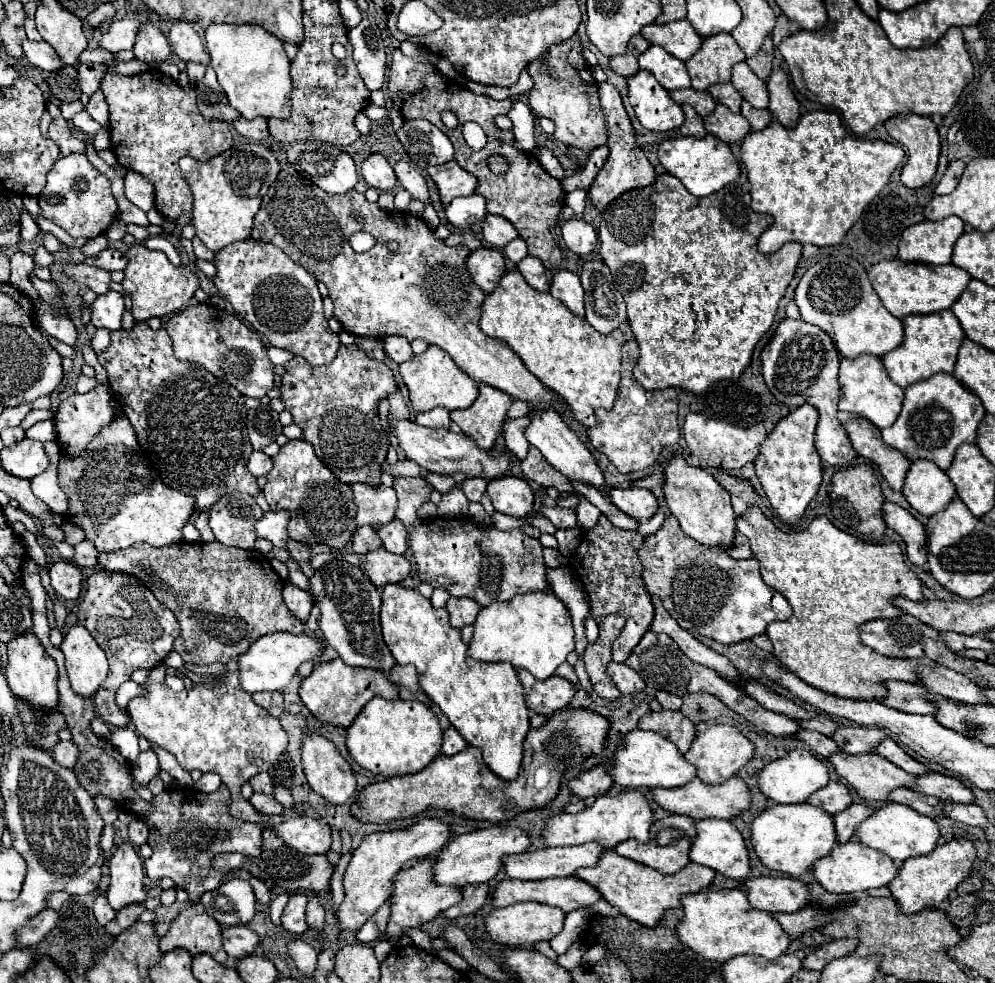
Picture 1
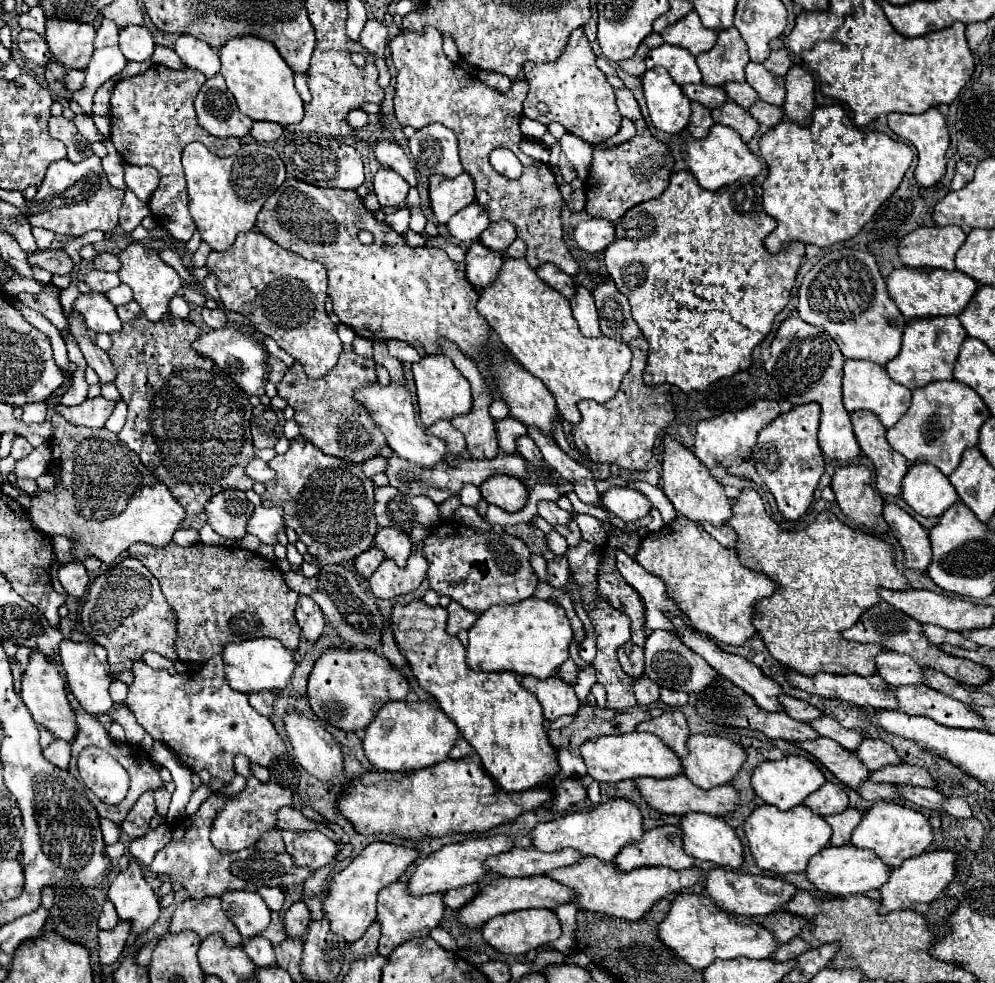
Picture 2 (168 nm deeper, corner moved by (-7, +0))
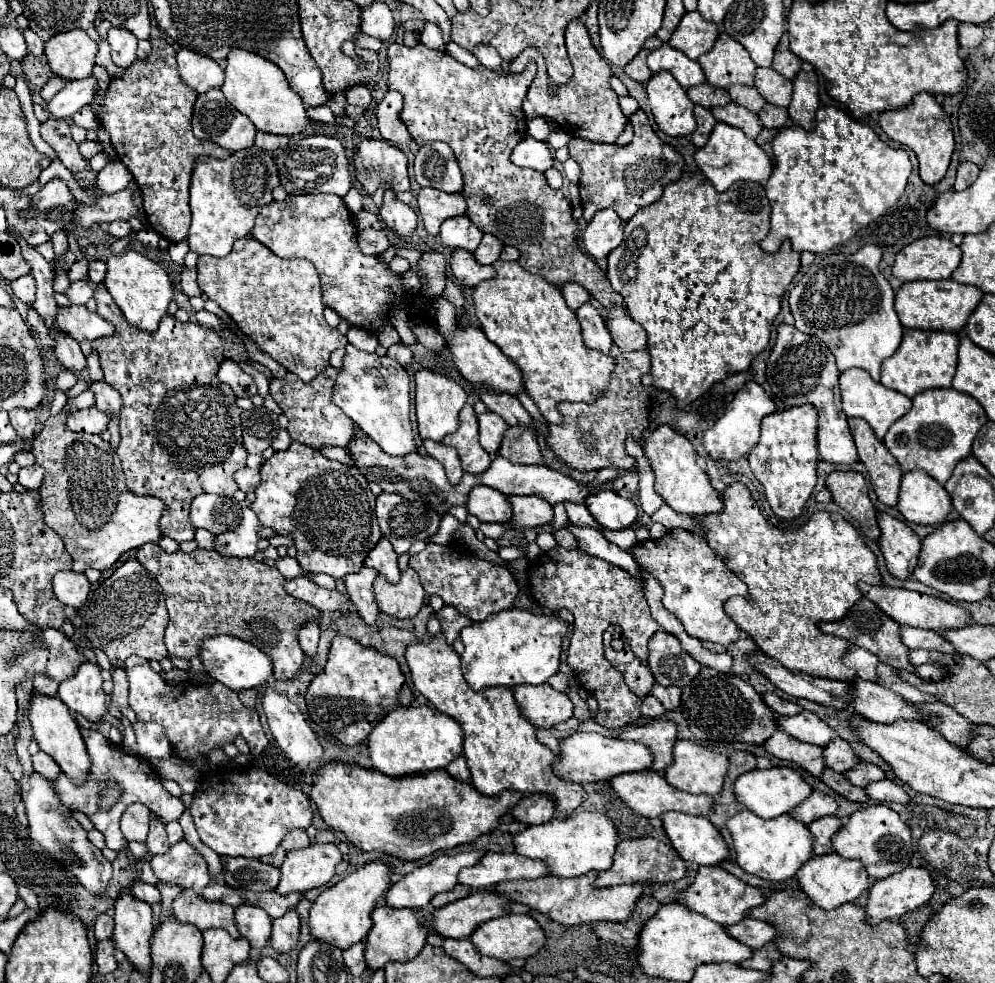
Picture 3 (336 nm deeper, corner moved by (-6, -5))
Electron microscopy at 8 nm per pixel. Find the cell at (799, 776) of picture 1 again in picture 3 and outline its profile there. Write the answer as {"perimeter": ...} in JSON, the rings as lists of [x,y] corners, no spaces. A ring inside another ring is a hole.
{"perimeter":[[[776,766],[770,770],[752,770],[742,774],[736,784],[734,792],[740,804],[744,804],[750,812],[758,814],[760,818],[776,818],[780,814],[790,812],[794,806],[798,806],[802,800],[806,800],[812,794],[812,786],[794,770],[788,766]]]}

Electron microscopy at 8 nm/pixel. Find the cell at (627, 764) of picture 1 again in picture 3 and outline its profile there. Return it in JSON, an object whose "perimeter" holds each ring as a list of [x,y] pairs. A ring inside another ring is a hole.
{"perimeter":[[[574,732],[568,738],[560,740],[560,756],[558,762],[554,764],[554,770],[558,776],[564,776],[566,780],[588,784],[588,782],[606,782],[626,772],[650,770],[652,762],[654,756],[644,744],[628,742],[620,738],[606,738],[596,732]]]}

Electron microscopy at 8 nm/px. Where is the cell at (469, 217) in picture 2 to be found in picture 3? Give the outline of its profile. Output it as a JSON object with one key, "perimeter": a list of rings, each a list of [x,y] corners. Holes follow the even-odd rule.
{"perimeter":[[[462,214],[442,222],[440,238],[450,248],[464,248],[474,252],[482,240],[482,232],[466,214]]]}

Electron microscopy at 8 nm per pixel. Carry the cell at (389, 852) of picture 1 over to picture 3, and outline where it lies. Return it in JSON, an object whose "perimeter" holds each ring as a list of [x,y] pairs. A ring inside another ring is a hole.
{"perimeter":[[[374,860],[356,868],[338,884],[322,890],[322,894],[314,900],[312,910],[310,910],[312,936],[316,940],[338,946],[340,950],[346,950],[352,944],[364,940],[372,928],[370,912],[376,908],[378,900],[386,896],[386,890],[392,884],[390,876],[392,876],[392,866],[382,860]]]}

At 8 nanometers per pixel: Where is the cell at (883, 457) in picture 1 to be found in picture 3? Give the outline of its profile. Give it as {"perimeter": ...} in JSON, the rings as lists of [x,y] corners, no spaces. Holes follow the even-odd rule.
{"perimeter":[[[848,418],[848,424],[858,448],[858,456],[870,474],[870,482],[878,500],[886,506],[896,506],[902,478],[900,464],[888,452],[884,442],[874,436],[874,430],[866,420]]]}

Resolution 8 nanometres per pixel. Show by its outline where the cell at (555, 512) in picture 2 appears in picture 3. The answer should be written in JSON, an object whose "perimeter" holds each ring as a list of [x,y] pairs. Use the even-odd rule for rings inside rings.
{"perimeter":[[[510,496],[512,502],[512,526],[534,528],[550,524],[554,518],[552,506],[538,496]]]}

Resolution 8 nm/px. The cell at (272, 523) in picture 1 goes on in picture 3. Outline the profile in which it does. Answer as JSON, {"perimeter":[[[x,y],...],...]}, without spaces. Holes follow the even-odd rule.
{"perimeter":[[[244,508],[244,522],[226,534],[216,536],[216,544],[218,544],[218,552],[222,556],[254,556],[256,554],[256,544],[260,540],[260,520],[258,516],[252,512],[252,508]]]}

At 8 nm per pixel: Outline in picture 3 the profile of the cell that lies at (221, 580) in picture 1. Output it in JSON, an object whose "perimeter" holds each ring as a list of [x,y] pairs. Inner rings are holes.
{"perimeter":[[[158,544],[140,546],[136,550],[136,560],[140,560],[140,564],[156,576],[158,584],[164,590],[166,608],[170,614],[170,622],[166,628],[166,648],[170,656],[190,660],[198,656],[202,640],[210,636],[230,634],[266,652],[274,660],[274,676],[280,680],[292,678],[302,668],[304,652],[298,646],[298,630],[306,620],[318,618],[320,612],[310,604],[294,596],[288,596],[284,592],[284,576],[276,568],[270,568],[254,558],[226,558],[226,556],[218,556],[218,552],[214,550],[202,550],[202,548],[196,548],[190,554],[182,550],[168,554]]]}

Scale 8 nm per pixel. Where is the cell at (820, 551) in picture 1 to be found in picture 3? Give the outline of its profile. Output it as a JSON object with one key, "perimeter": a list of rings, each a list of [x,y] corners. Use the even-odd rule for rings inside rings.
{"perimeter":[[[740,482],[730,484],[722,492],[722,502],[724,502],[722,514],[702,516],[702,524],[708,528],[706,542],[722,558],[722,562],[736,576],[740,576],[742,582],[748,584],[748,592],[750,592],[748,600],[740,596],[730,598],[724,604],[726,614],[730,618],[734,616],[734,622],[740,626],[740,630],[750,634],[766,656],[782,662],[782,666],[786,666],[788,670],[798,670],[810,676],[820,676],[830,680],[848,680],[848,682],[856,680],[858,674],[842,664],[842,656],[852,648],[852,644],[842,638],[828,638],[826,634],[820,632],[818,624],[838,622],[846,616],[846,612],[862,598],[862,590],[858,588],[858,582],[882,586],[882,576],[878,572],[876,556],[864,544],[858,530],[850,522],[846,522],[840,514],[830,514],[830,512],[816,512],[810,518],[810,522],[800,530],[794,532],[780,530],[766,522],[750,490]]]}

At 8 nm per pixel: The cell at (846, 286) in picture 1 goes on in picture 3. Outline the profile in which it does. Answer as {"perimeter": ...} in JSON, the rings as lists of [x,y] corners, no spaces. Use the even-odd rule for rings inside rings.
{"perimeter":[[[864,246],[856,254],[828,254],[820,262],[812,264],[800,282],[790,290],[790,310],[796,320],[796,328],[810,336],[820,338],[836,356],[840,372],[848,368],[864,368],[874,380],[880,380],[880,364],[890,358],[904,336],[904,326],[894,312],[894,290],[888,280],[880,274],[878,264],[882,250],[878,246]]]}

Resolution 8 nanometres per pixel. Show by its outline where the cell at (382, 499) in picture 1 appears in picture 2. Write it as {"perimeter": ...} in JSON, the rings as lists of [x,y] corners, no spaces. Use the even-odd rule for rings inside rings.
{"perimeter":[[[375,487],[375,519],[379,527],[397,527],[409,533],[415,525],[433,527],[439,521],[437,505],[427,497],[409,497],[395,487]]]}

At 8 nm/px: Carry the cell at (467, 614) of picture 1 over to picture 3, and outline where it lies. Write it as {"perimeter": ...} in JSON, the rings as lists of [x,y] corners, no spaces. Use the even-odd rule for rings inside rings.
{"perimeter":[[[444,606],[440,612],[436,612],[440,624],[442,624],[442,632],[446,636],[446,642],[452,644],[458,636],[460,636],[460,630],[470,626],[472,620],[462,616],[454,606]]]}

